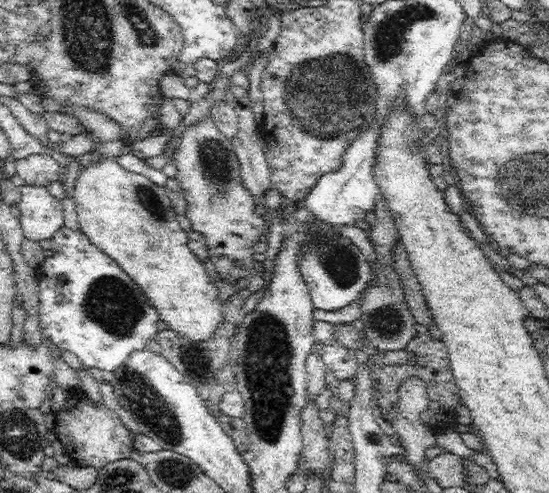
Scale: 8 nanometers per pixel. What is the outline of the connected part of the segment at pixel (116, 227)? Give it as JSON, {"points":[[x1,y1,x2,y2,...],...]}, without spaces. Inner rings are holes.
{"points":[[100,157,97,162,80,167,71,199,76,205,80,230,101,252,119,263,159,311,159,320,168,324,170,333,183,335,183,339,191,342,207,340,214,335,222,321,223,303,219,299,219,290,209,279,199,257,189,248,188,233,181,228,179,215,174,211,164,187,143,174,126,170,113,157]]}

